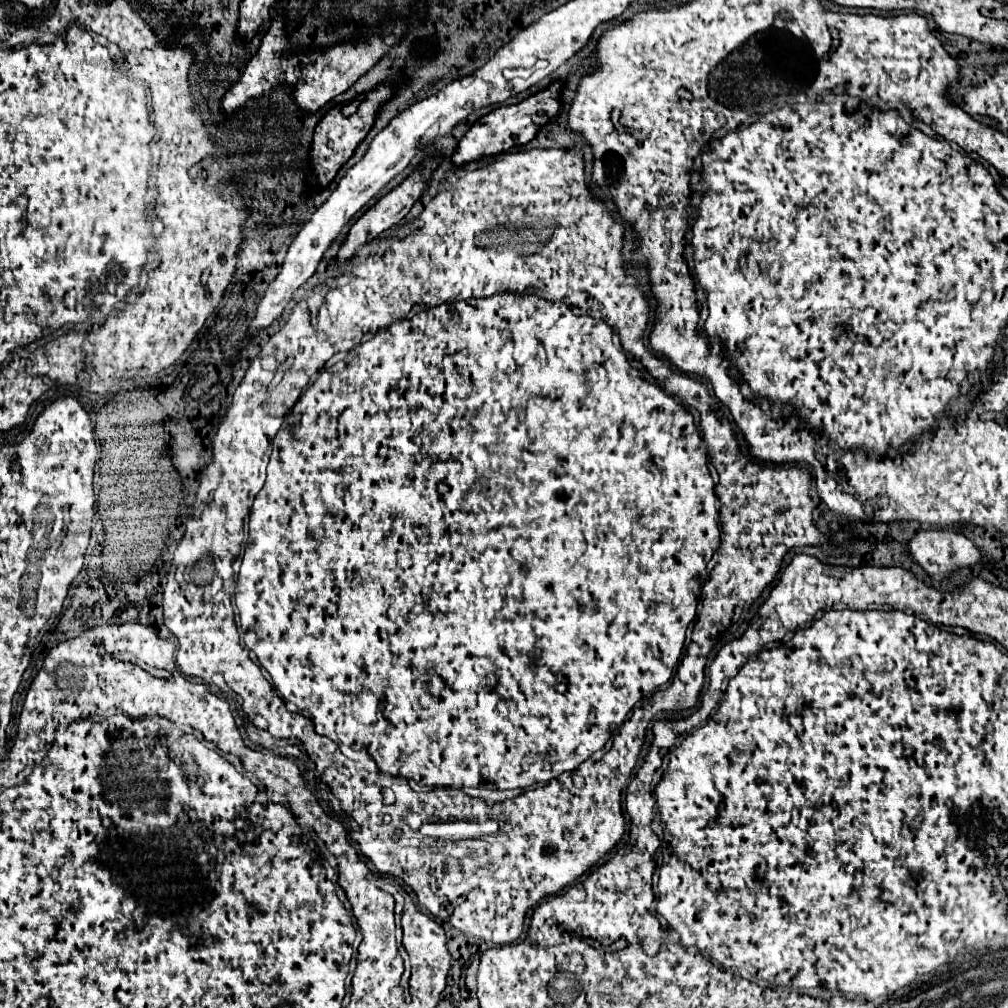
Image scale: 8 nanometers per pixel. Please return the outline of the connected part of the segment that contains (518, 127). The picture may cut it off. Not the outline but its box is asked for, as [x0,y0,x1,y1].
[451,82,561,166]

